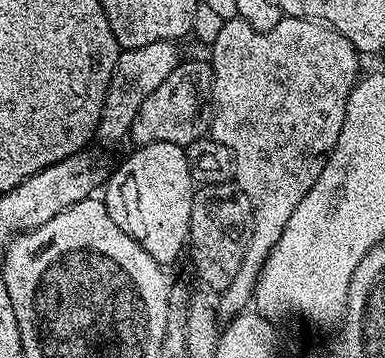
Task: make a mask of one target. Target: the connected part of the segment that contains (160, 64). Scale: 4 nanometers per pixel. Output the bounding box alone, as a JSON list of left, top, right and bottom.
[97,41,180,143]

